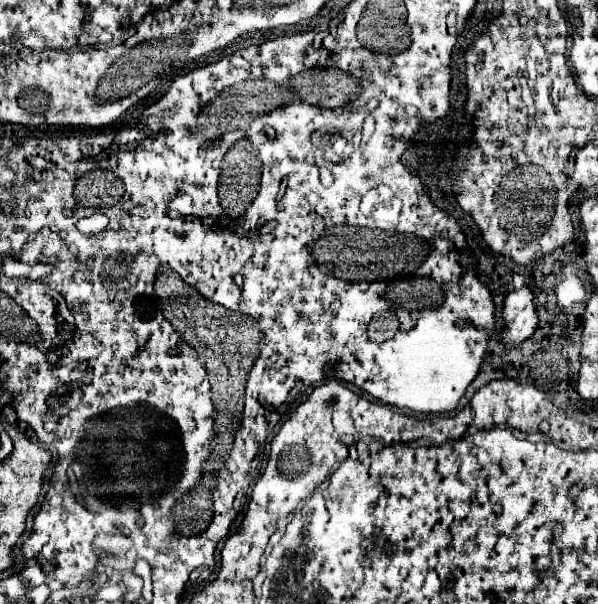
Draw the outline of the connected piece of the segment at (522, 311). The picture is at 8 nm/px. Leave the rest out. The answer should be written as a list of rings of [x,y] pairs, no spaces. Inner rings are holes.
[[[528,286],[512,290],[504,300],[504,320],[506,330],[502,330],[502,340],[506,344],[520,344],[534,334],[538,328],[538,314],[534,304],[534,294]]]

